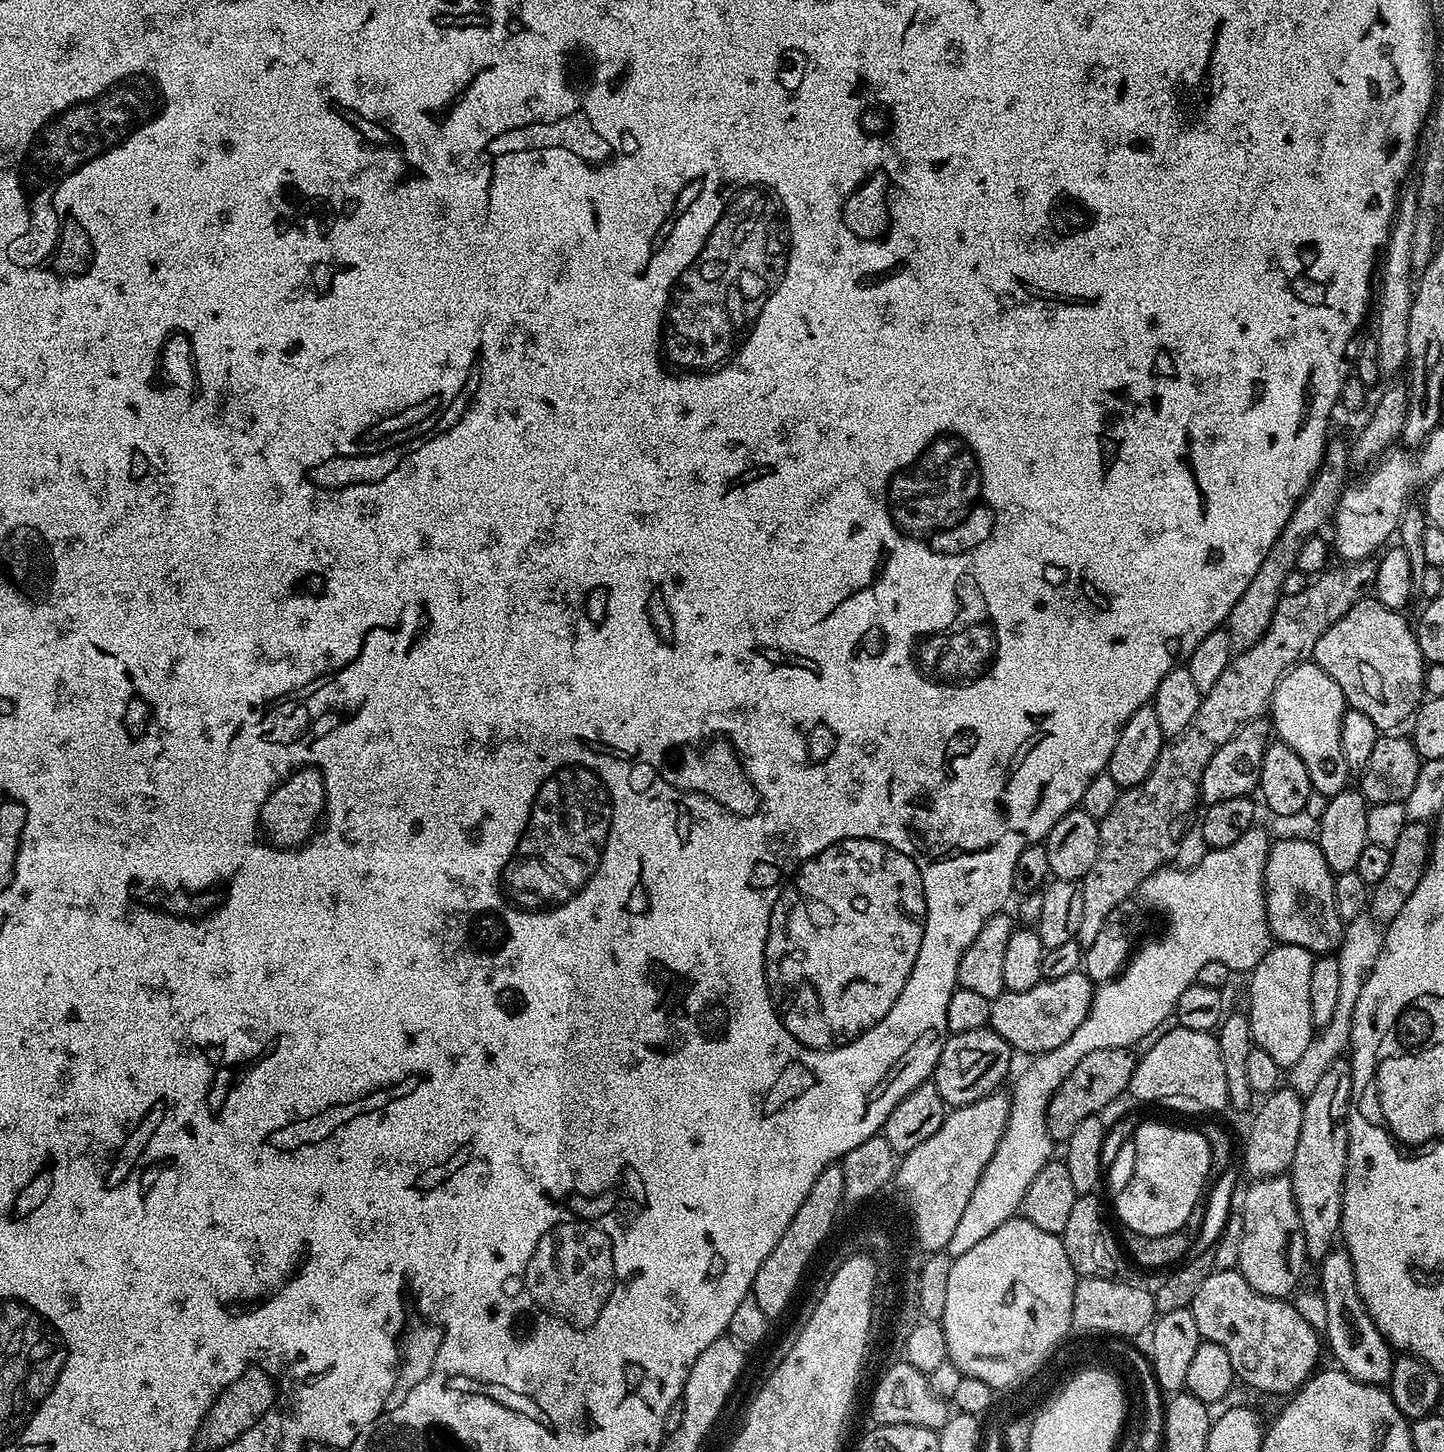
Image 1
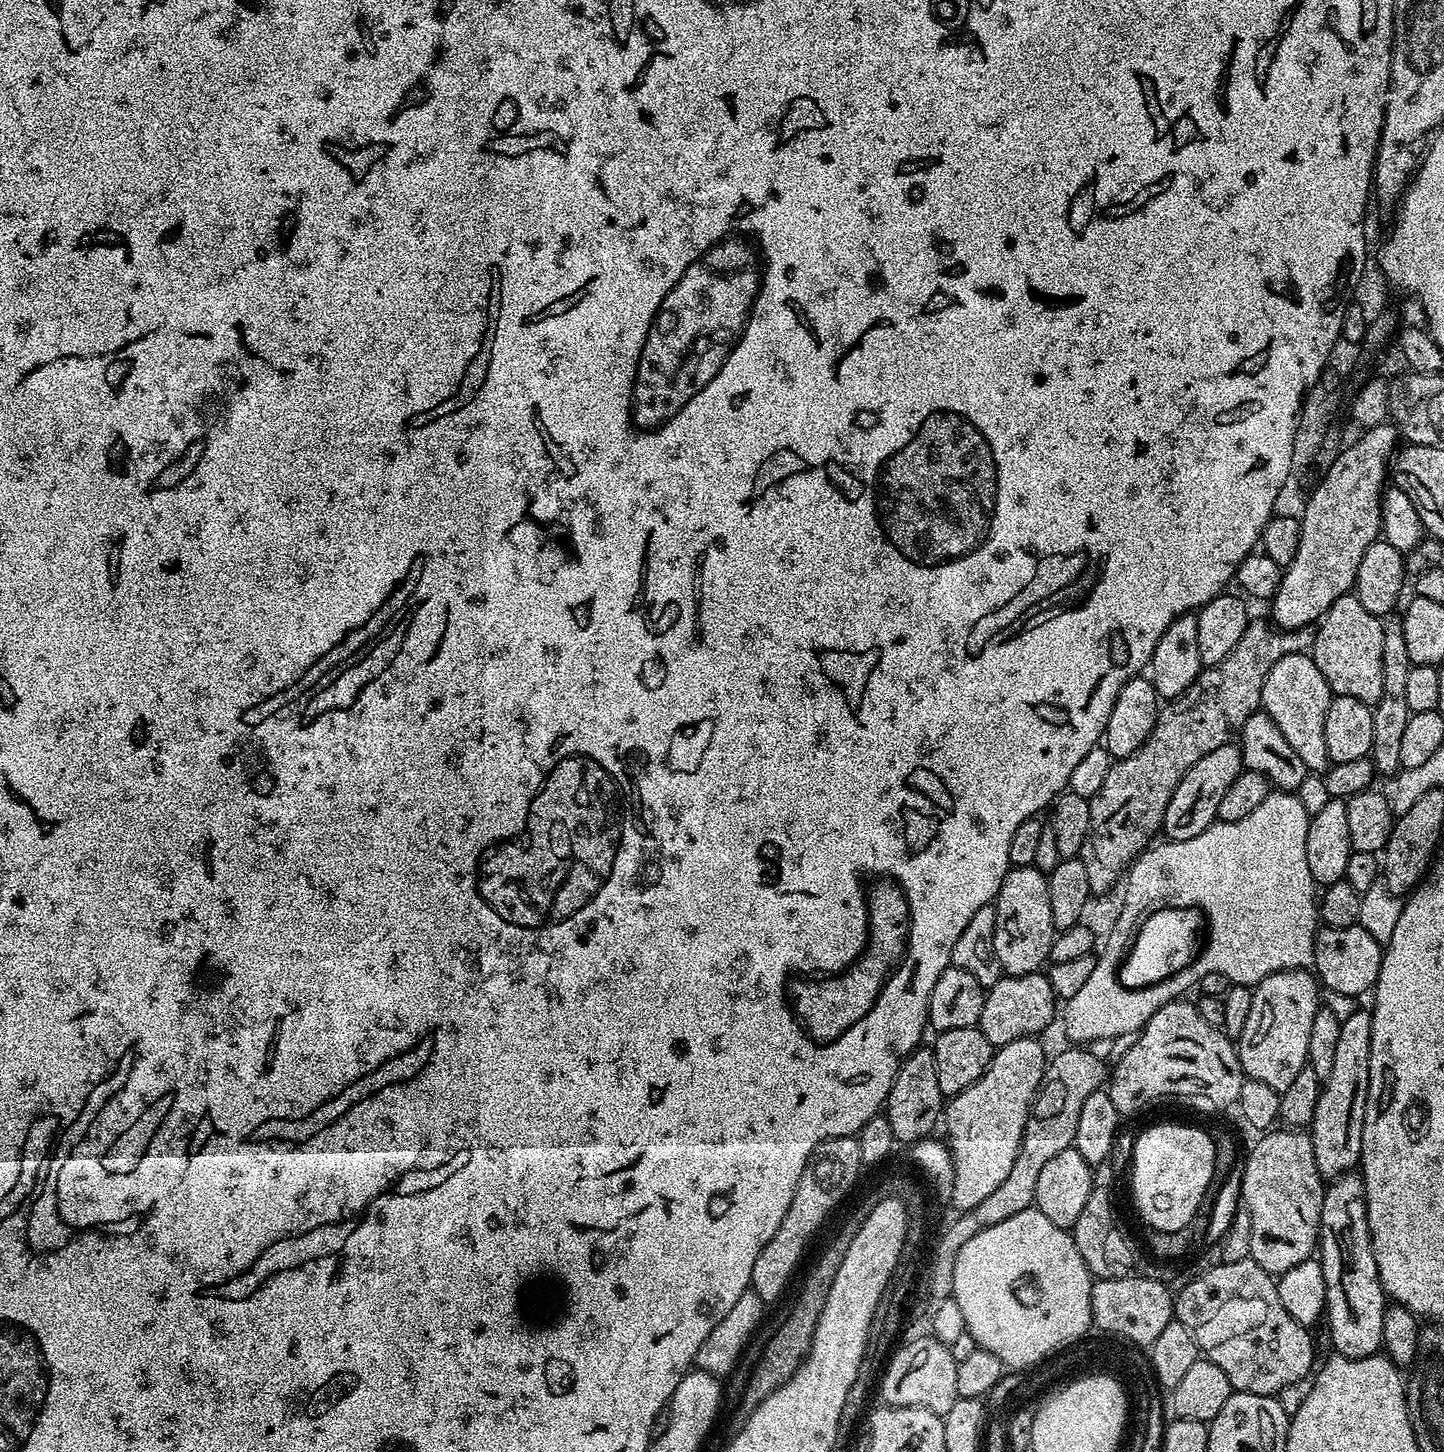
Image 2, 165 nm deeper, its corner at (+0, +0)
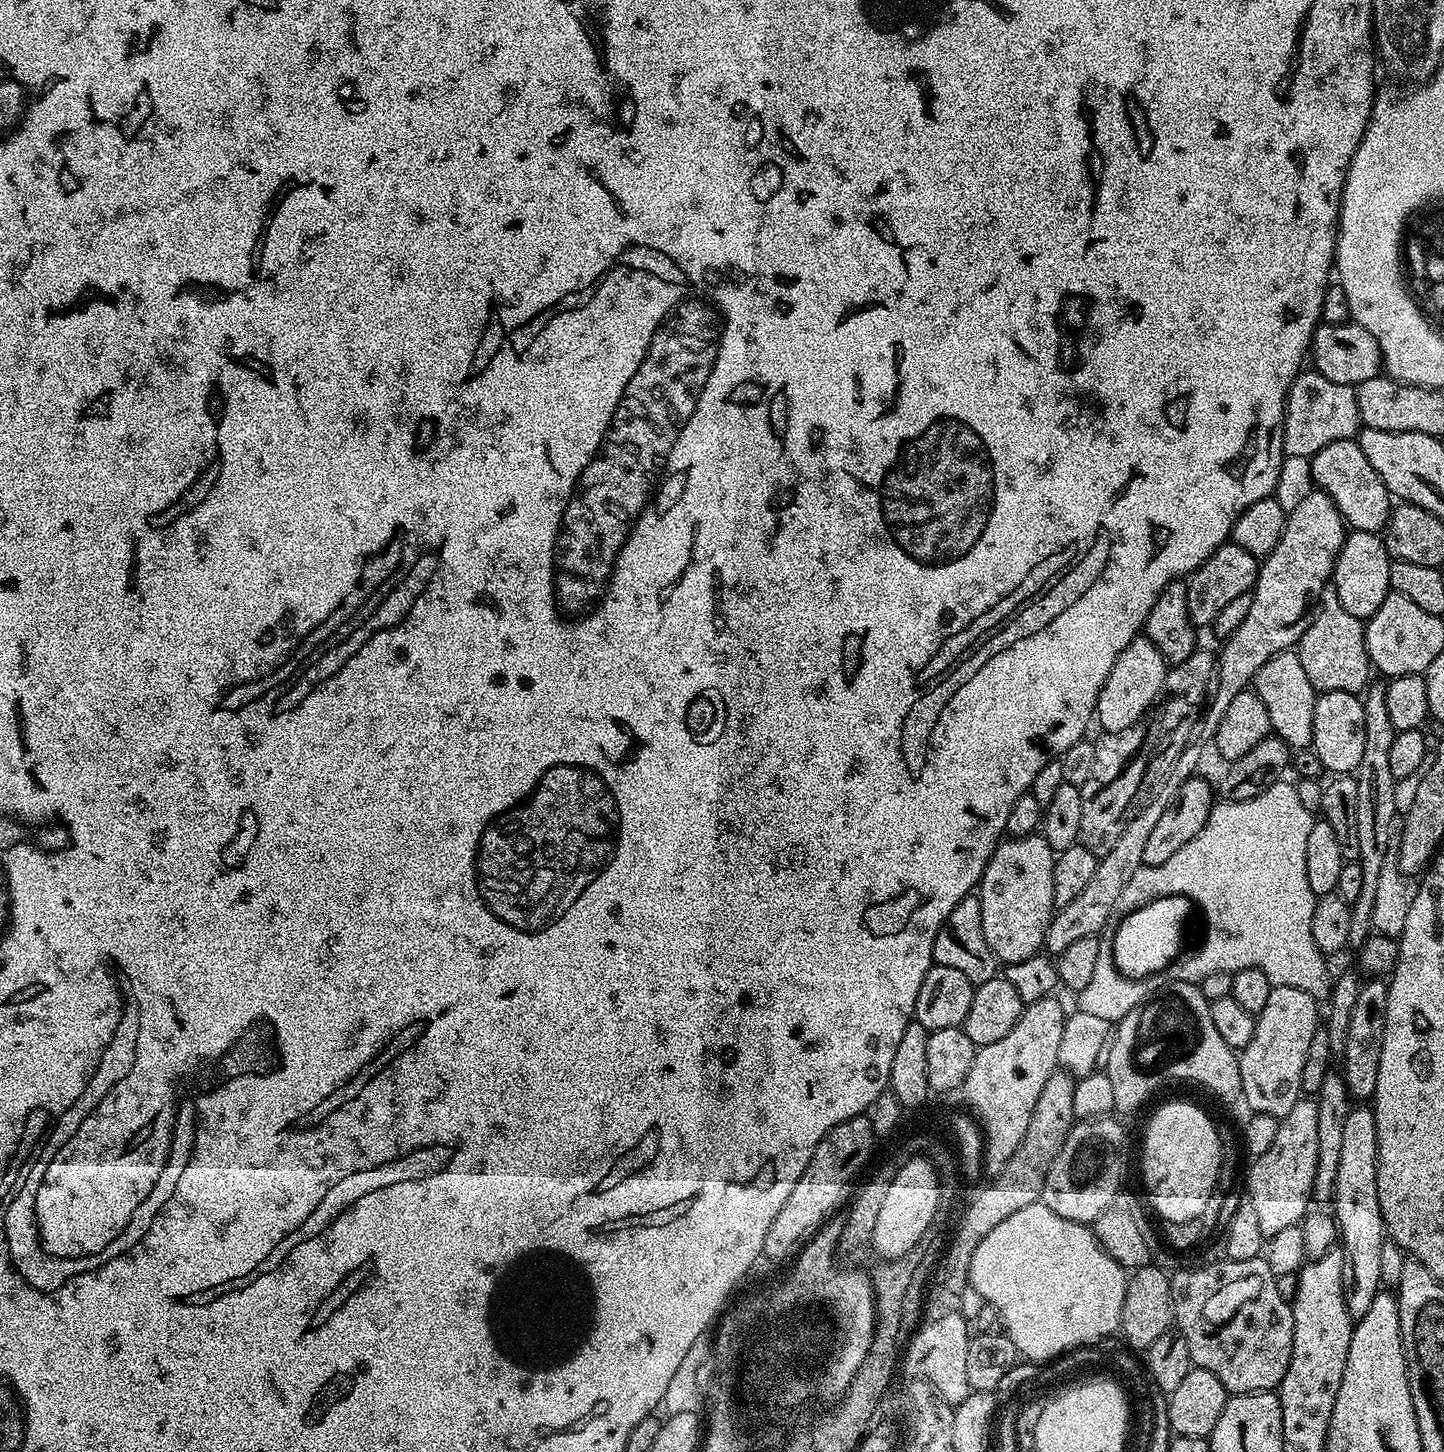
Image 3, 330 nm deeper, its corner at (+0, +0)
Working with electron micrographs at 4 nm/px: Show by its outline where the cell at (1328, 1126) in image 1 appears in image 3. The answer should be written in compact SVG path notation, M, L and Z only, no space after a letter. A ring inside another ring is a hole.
M1365 979L1358 990L1354 1011L1350 1014L1350 1026L1346 1034L1346 1050L1342 1057L1342 1075L1348 1094L1356 1102L1368 1102L1376 1095L1378 1086L1378 1062L1382 1058L1382 1034L1386 1034L1386 1002L1388 985L1383 979Z

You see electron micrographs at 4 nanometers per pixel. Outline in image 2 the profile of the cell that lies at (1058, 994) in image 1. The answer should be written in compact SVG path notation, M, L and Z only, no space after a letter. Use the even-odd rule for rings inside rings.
M1038 971L1025 976L1004 976L995 986L987 989L978 1027L993 1046L999 1046L1021 1040L1024 1036L1039 1037L1039 1032L1055 1016L1057 1019L1058 998L1048 982L1047 975Z

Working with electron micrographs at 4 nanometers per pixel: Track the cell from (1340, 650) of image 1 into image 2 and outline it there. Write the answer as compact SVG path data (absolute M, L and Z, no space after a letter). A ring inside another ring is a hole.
M1355 594L1338 598L1338 602L1332 604L1315 629L1310 655L1335 695L1358 698L1369 706L1382 698L1383 633L1381 617L1370 614Z

